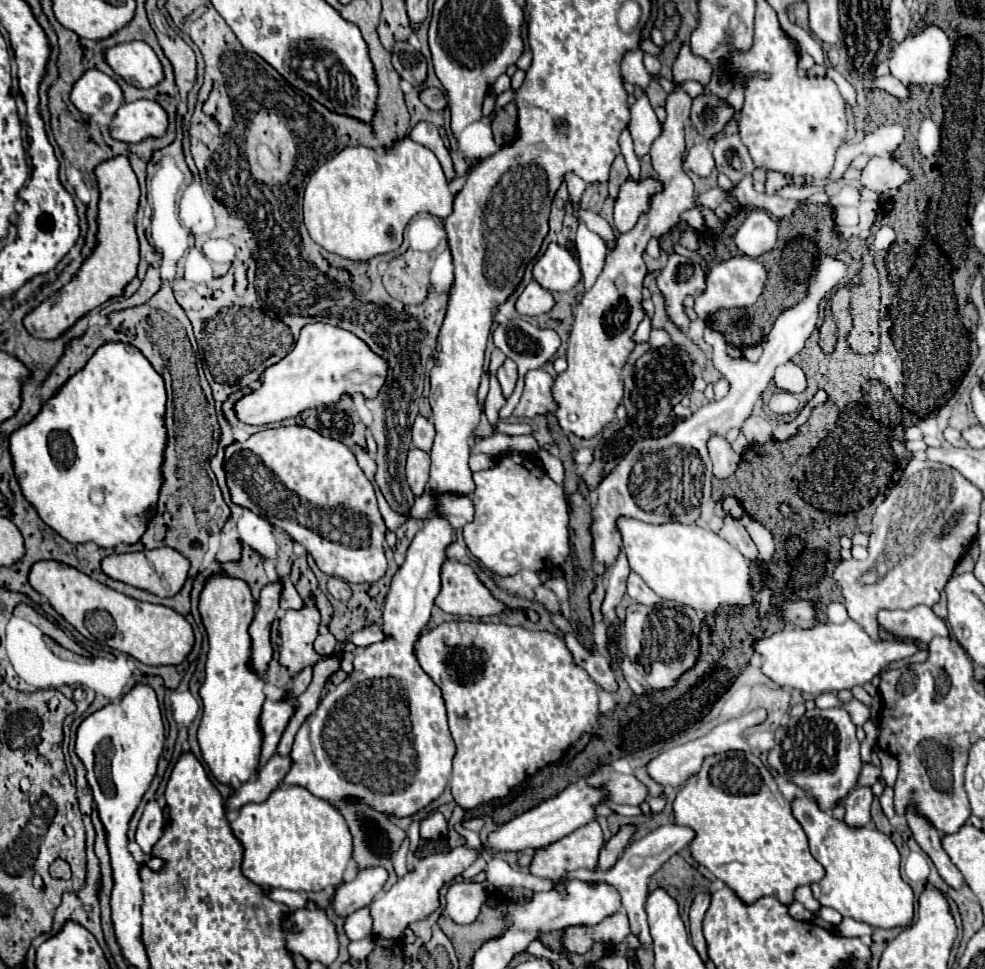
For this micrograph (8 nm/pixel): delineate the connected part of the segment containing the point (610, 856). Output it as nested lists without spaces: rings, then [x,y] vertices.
[[[632,823],[620,825],[620,829],[606,841],[606,845],[600,851],[600,863],[598,863],[600,871],[608,871],[616,863],[616,859],[624,851],[624,847],[630,843],[634,831],[636,831],[636,827]]]

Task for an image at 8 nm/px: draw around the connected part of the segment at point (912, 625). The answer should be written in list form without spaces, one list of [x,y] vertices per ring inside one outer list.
[[[916,605],[908,611],[878,611],[878,627],[892,637],[928,643],[936,635],[948,635],[944,621],[926,605]]]

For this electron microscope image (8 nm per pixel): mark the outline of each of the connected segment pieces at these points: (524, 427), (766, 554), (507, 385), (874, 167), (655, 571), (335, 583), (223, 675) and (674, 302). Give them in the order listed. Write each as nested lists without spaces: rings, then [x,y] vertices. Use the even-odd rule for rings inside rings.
[[[499,420],[496,426],[497,432],[507,435],[533,435],[534,427],[525,423],[510,424]]]
[[[742,513],[738,517],[738,523],[744,525],[746,531],[752,535],[752,541],[758,547],[760,559],[764,559],[764,561],[770,563],[772,561],[772,553],[774,553],[774,537],[772,537],[772,533],[762,523],[758,523],[756,519],[752,519],[748,513]]]
[[[507,358],[504,361],[504,365],[497,371],[497,379],[500,385],[502,385],[502,393],[504,393],[504,397],[510,397],[518,380],[517,365],[512,359]]]
[[[872,157],[860,175],[860,185],[874,193],[886,193],[890,189],[898,189],[904,181],[908,181],[908,169],[894,159],[880,159],[880,157]]]
[[[620,517],[616,519],[618,531],[622,535],[622,547],[628,557],[628,565],[634,573],[638,573],[648,587],[662,599],[672,599],[682,605],[688,605],[692,609],[714,613],[718,607],[724,605],[752,605],[756,599],[756,591],[750,585],[750,563],[736,547],[732,547],[726,539],[722,539],[718,533],[698,527],[696,523],[684,525],[684,523],[640,523],[638,519]]]
[[[330,577],[330,579],[328,579],[328,591],[330,591],[330,595],[332,595],[334,599],[338,599],[338,601],[348,601],[350,595],[352,595],[350,585],[348,585],[346,581],[338,579],[338,577]]]
[[[214,573],[206,577],[198,611],[208,633],[210,651],[206,661],[206,679],[200,687],[204,713],[198,727],[198,743],[212,775],[222,783],[230,783],[232,777],[248,781],[260,759],[262,733],[258,719],[260,707],[264,703],[264,679],[248,669],[248,625],[254,617],[254,605],[256,603],[252,599],[250,587],[242,579],[230,577],[226,573]]]
[[[670,253],[666,267],[658,275],[658,289],[664,295],[666,315],[668,319],[686,333],[690,327],[690,319],[684,311],[684,299],[688,295],[700,295],[704,291],[704,269],[700,263],[690,261],[678,253]]]

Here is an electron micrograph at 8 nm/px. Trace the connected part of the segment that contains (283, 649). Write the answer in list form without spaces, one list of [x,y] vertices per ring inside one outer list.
[[[310,597],[300,611],[284,611],[284,615],[280,617],[280,663],[288,667],[292,675],[298,675],[304,667],[308,667],[308,663],[312,663],[314,667],[326,658],[312,649],[312,641],[318,635],[318,627],[320,611],[316,607],[314,597]]]

